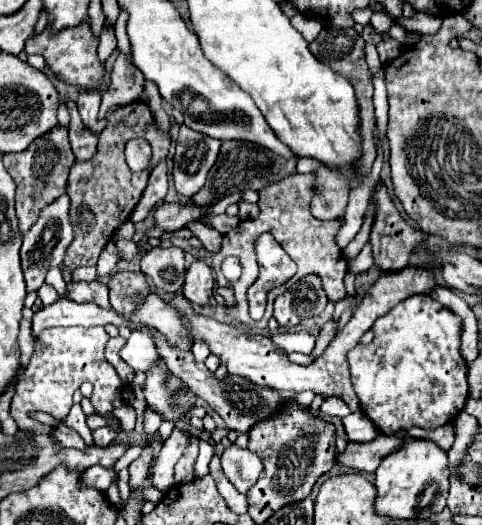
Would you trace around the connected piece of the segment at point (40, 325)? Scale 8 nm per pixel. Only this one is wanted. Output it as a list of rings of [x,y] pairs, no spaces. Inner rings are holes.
[[[59,299],[57,303],[43,307],[35,313],[33,317],[33,335],[41,335],[45,329],[51,327],[75,327],[75,325],[83,325],[83,327],[93,327],[93,325],[125,325],[125,321],[113,311],[113,309],[101,309],[93,303],[75,303],[69,299]]]

